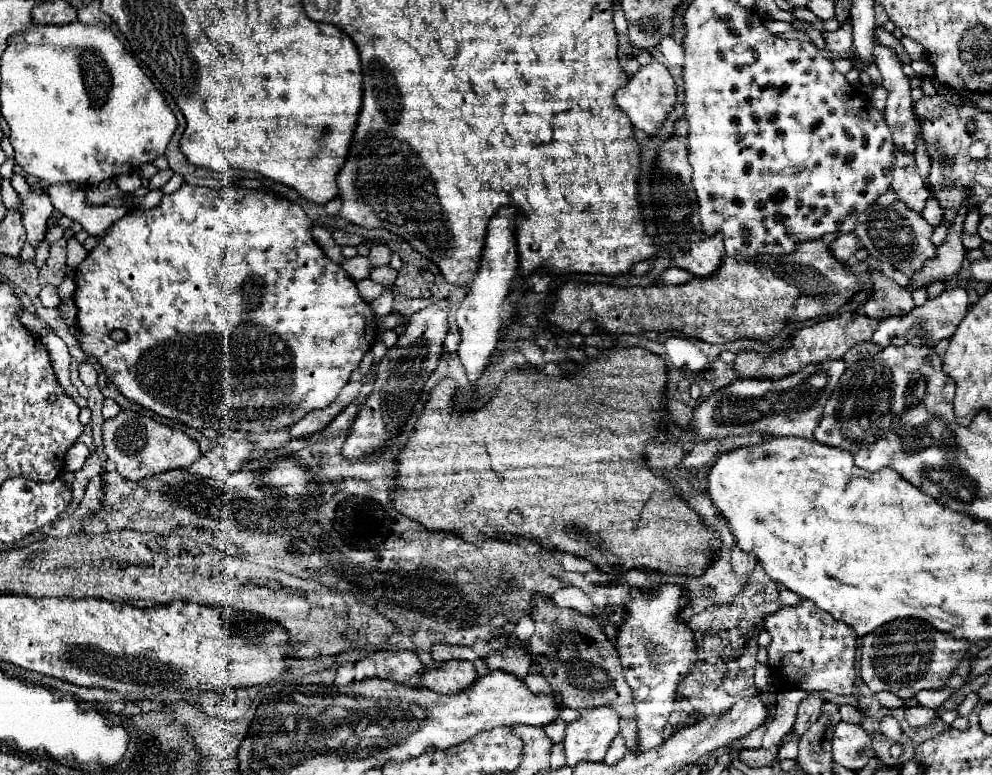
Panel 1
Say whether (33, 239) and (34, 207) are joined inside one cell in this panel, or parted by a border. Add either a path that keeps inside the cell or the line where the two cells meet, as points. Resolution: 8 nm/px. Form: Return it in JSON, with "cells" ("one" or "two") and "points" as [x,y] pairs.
{"cells":"one","points":[[30,220]]}

